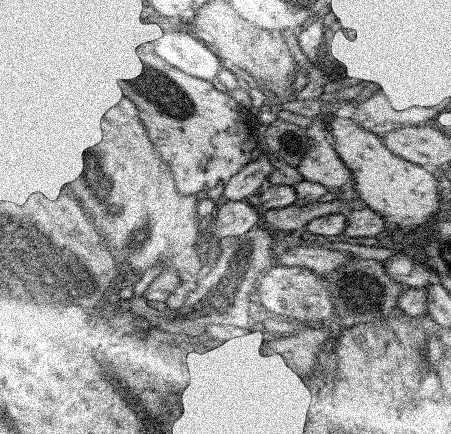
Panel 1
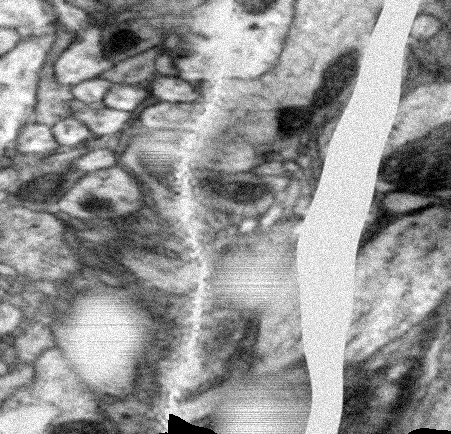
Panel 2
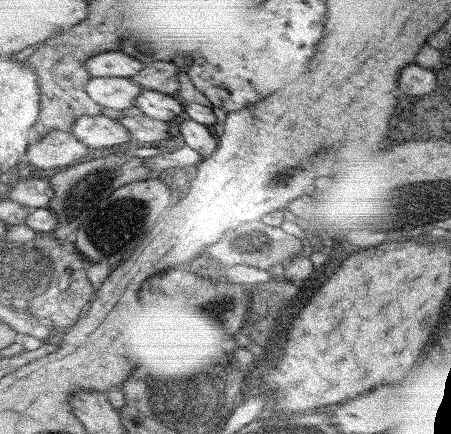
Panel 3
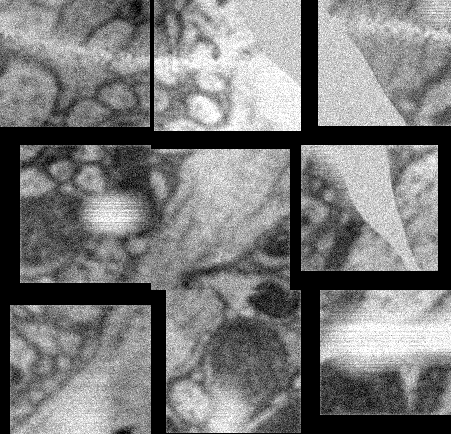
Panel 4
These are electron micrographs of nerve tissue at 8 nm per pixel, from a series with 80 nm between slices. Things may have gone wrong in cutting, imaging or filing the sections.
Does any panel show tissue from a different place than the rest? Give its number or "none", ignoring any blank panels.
none

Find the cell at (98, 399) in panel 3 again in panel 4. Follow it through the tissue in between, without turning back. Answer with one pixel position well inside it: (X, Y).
(197, 405)

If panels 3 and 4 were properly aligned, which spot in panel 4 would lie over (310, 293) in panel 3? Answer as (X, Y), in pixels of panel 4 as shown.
(335, 252)

